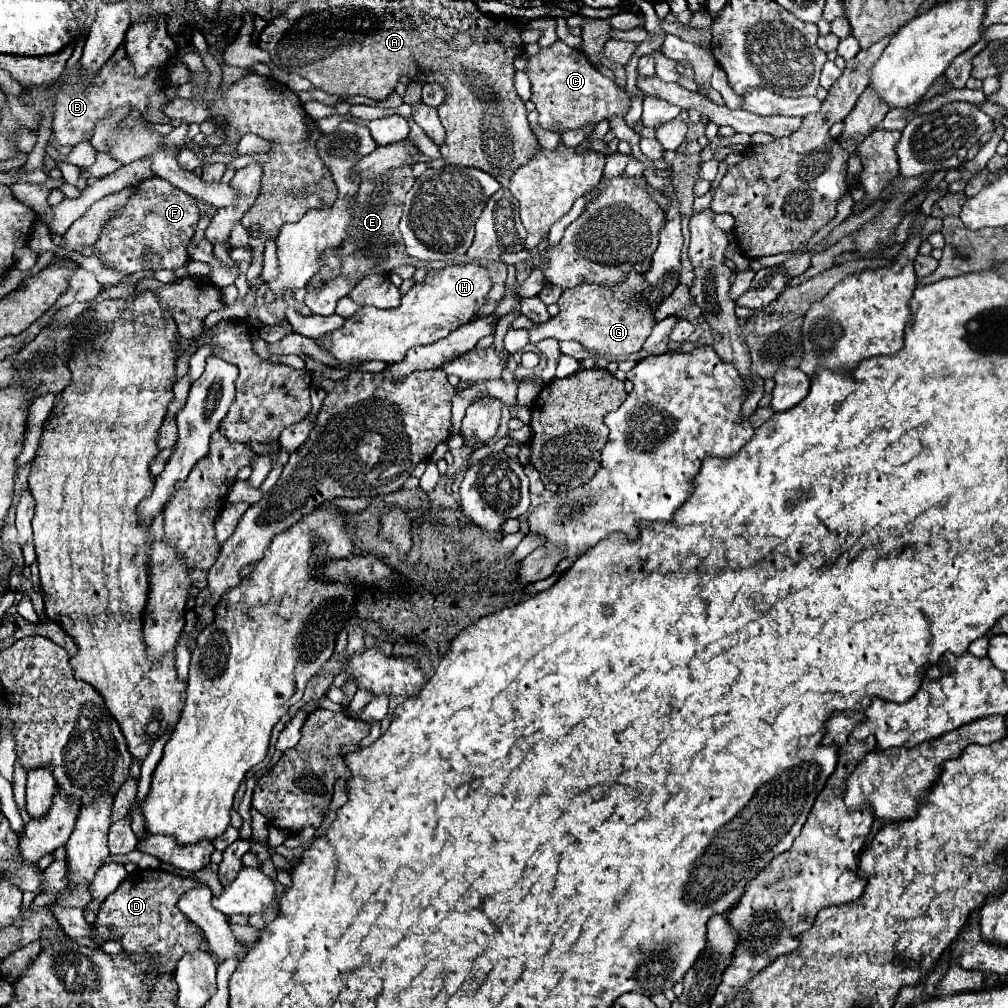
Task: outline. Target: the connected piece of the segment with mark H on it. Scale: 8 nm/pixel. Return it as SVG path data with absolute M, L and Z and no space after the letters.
M453 264L443 270L427 272L421 284L415 284L403 298L401 306L393 310L377 310L373 306L359 308L345 324L333 332L317 338L317 346L329 352L335 360L335 368L351 368L357 362L381 360L387 364L401 362L409 348L433 344L449 336L455 328L463 324L465 310L473 308L473 314L485 304L485 296L491 290L491 278L487 268L477 264Z

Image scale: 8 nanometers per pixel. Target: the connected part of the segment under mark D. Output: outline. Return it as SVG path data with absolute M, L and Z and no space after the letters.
M161 868L135 870L101 904L95 928L107 940L111 940L109 928L117 928L119 932L123 932L123 938L119 940L123 944L123 950L139 954L145 948L151 948L153 960L157 960L155 962L157 970L159 972L173 972L179 958L185 952L197 950L197 946L201 942L201 934L189 924L189 918L177 908L179 896L183 892L187 892L189 888L191 888L189 878L181 878L181 876L165 872Z

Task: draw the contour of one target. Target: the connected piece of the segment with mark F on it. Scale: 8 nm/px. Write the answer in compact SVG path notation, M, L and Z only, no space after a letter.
M157 176L143 180L131 194L127 204L105 224L99 240L95 242L97 258L105 268L113 268L123 274L139 270L177 270L187 258L185 240L193 238L199 222L199 208L195 200Z

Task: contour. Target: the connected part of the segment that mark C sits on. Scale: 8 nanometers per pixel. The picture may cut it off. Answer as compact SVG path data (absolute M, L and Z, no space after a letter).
M557 40L551 48L541 48L537 56L531 56L527 74L533 92L531 102L539 112L539 126L545 130L551 130L553 124L559 124L559 134L581 130L601 120L623 116L631 106L633 96L627 90L619 88L611 78L603 76L583 52L569 48L561 40Z

